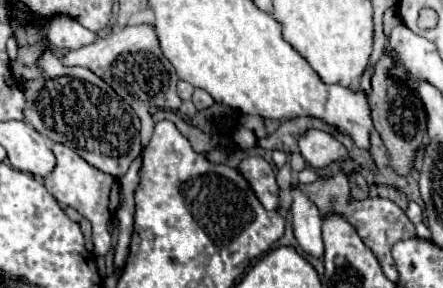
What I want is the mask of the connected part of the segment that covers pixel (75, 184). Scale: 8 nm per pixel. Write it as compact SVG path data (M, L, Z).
M52 145L52 151L56 155L56 169L44 179L46 189L52 193L52 197L58 203L66 203L68 207L74 207L82 217L86 217L92 223L92 237L94 237L94 249L96 255L106 255L110 249L110 233L108 233L108 221L114 215L114 211L120 205L120 185L114 177L108 177L106 173L100 173L96 167L88 165L82 157L72 153L66 145Z

